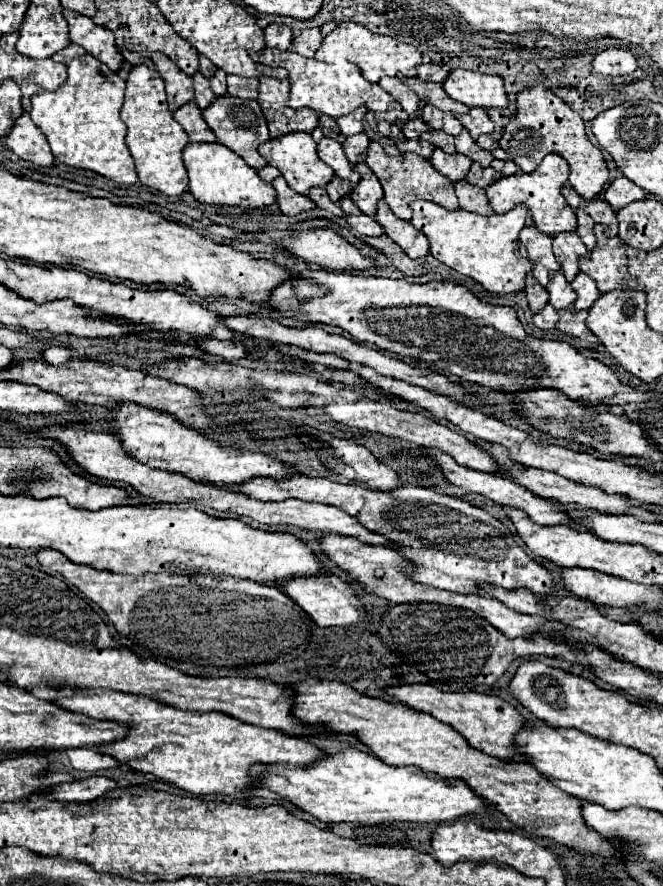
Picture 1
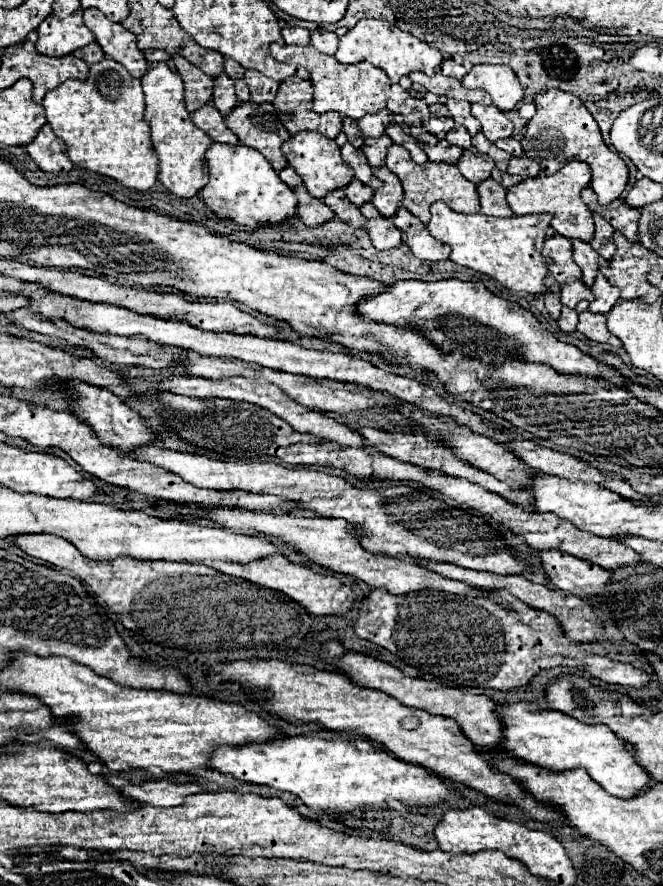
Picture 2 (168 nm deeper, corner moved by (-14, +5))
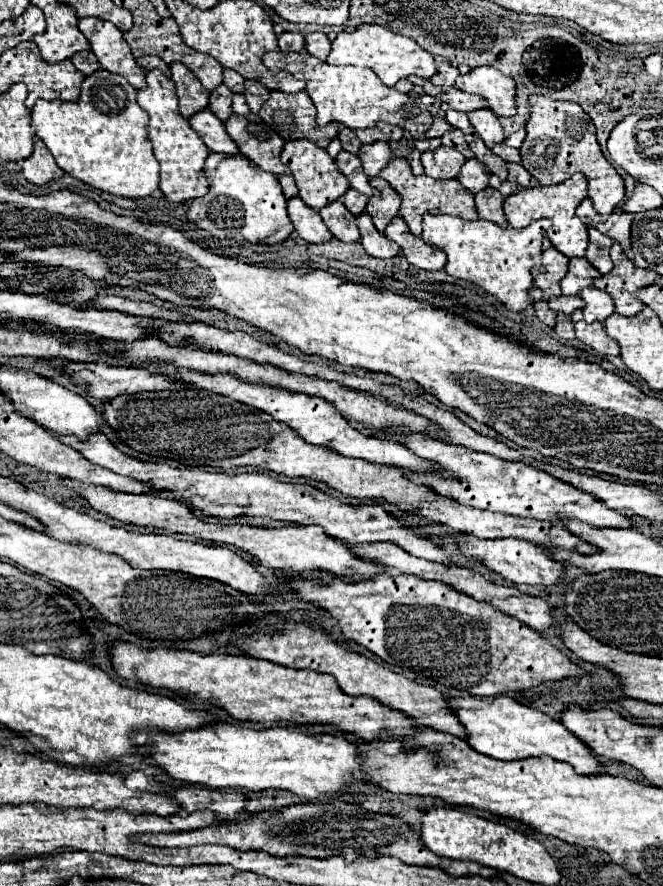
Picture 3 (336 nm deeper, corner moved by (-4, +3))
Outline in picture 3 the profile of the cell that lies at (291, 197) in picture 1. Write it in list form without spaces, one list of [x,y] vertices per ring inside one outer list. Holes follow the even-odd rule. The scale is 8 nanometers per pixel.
[[[301,198],[289,200],[289,218],[291,218],[297,234],[309,244],[323,244],[333,238],[333,234],[325,226],[323,218],[319,216],[319,212],[309,210],[309,206],[305,206],[305,202],[301,202]]]

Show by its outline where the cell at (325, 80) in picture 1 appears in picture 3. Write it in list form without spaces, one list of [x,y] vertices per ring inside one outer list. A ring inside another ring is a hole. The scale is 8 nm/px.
[[[317,58],[317,62],[313,62],[313,78],[309,78],[307,94],[317,108],[317,122],[321,126],[327,126],[329,122],[339,122],[351,130],[357,130],[357,128],[371,128],[373,124],[383,120],[409,132],[421,126],[423,136],[427,128],[433,124],[433,116],[423,104],[419,104],[409,94],[403,94],[395,88],[387,88],[369,68],[331,66]]]

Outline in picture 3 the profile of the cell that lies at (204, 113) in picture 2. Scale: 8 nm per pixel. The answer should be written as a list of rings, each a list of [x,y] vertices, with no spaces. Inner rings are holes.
[[[201,110],[193,118],[189,118],[191,128],[203,138],[207,148],[211,152],[223,152],[223,154],[239,154],[237,144],[231,140],[231,136],[225,130],[225,124],[211,112]]]

